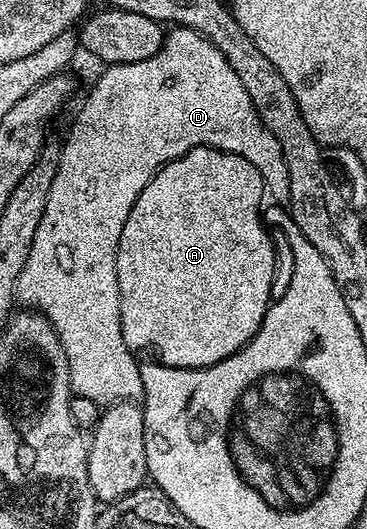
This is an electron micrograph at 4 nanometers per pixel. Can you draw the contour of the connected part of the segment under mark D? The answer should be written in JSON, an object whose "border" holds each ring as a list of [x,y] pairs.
{"border":[[[174,26],[165,36],[165,43],[151,57],[145,61],[134,63],[115,63],[104,68],[105,72],[97,79],[97,84],[89,91],[85,104],[77,111],[77,120],[69,127],[69,136],[65,144],[60,144],[61,156],[55,169],[55,181],[51,181],[51,189],[47,193],[47,205],[43,209],[43,217],[35,229],[35,241],[31,241],[31,253],[27,257],[27,265],[23,265],[23,273],[19,273],[17,282],[17,299],[26,299],[30,308],[36,309],[44,315],[45,320],[55,329],[59,337],[61,347],[65,351],[65,357],[69,362],[69,386],[73,395],[91,397],[99,405],[112,405],[114,403],[132,403],[140,400],[145,394],[143,381],[139,377],[139,365],[132,351],[129,350],[127,341],[123,341],[123,329],[121,328],[121,306],[119,305],[119,281],[117,280],[117,250],[119,249],[119,237],[123,233],[123,225],[127,225],[127,217],[143,189],[155,177],[155,173],[172,159],[178,159],[180,155],[187,154],[192,147],[214,147],[217,151],[226,151],[232,155],[243,157],[259,169],[259,173],[265,182],[265,190],[277,202],[277,205],[288,204],[289,182],[287,181],[287,161],[283,161],[283,149],[279,149],[279,141],[271,137],[269,130],[263,125],[255,105],[251,105],[251,97],[247,97],[247,89],[239,81],[235,69],[227,65],[223,53],[211,45],[199,33],[195,33],[186,27]]]}

